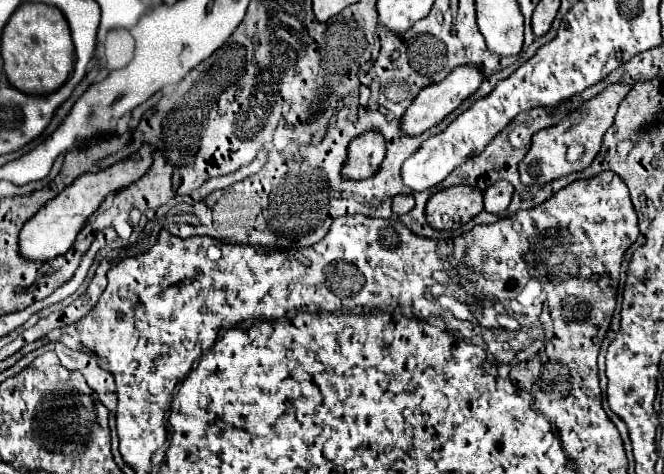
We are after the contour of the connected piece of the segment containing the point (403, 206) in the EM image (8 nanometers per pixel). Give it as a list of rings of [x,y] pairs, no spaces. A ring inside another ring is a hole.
[[[399,194],[393,198],[393,214],[397,216],[411,212],[413,206],[415,206],[415,198],[411,194]]]

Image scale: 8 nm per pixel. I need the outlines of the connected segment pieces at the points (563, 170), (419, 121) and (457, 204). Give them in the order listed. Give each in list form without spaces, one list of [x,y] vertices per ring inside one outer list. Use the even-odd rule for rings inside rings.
[[[613,84],[607,90],[603,90],[599,96],[595,96],[589,102],[585,102],[583,106],[579,106],[579,110],[573,110],[571,114],[567,114],[567,118],[563,118],[559,124],[535,134],[533,144],[529,148],[529,154],[519,164],[521,182],[527,184],[527,186],[545,184],[545,182],[551,182],[555,178],[563,178],[567,174],[585,170],[595,160],[595,156],[601,148],[601,138],[603,138],[605,130],[613,124],[617,108],[619,108],[619,104],[623,102],[623,98],[627,96],[629,90],[631,90],[631,86],[627,86],[627,84]],[[573,142],[581,142],[585,146],[585,156],[579,162],[569,164],[565,160],[565,152],[567,152],[569,144],[573,144]]]
[[[459,66],[455,68],[445,80],[437,82],[437,84],[431,84],[427,88],[423,88],[419,92],[419,96],[415,98],[415,104],[407,110],[407,114],[403,114],[403,122],[401,122],[401,130],[405,134],[411,134],[411,136],[417,136],[433,126],[437,126],[447,114],[451,114],[465,98],[469,98],[471,94],[477,92],[477,88],[481,86],[481,82],[485,80],[485,74],[481,70],[481,66]]]
[[[453,186],[427,202],[427,222],[437,230],[457,230],[483,210],[483,192],[473,186]]]

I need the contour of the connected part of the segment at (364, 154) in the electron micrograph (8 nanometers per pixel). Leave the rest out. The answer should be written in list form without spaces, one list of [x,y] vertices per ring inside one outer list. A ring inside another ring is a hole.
[[[369,130],[355,138],[349,146],[349,158],[343,166],[343,176],[351,180],[363,180],[373,176],[385,158],[385,138]]]

